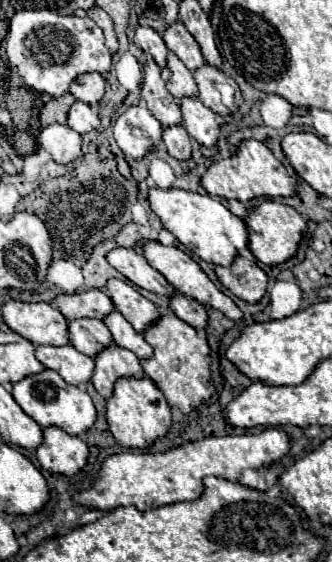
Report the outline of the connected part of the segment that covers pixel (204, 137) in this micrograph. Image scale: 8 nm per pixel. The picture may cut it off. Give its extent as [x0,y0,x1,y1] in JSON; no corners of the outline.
[180,97,220,147]

